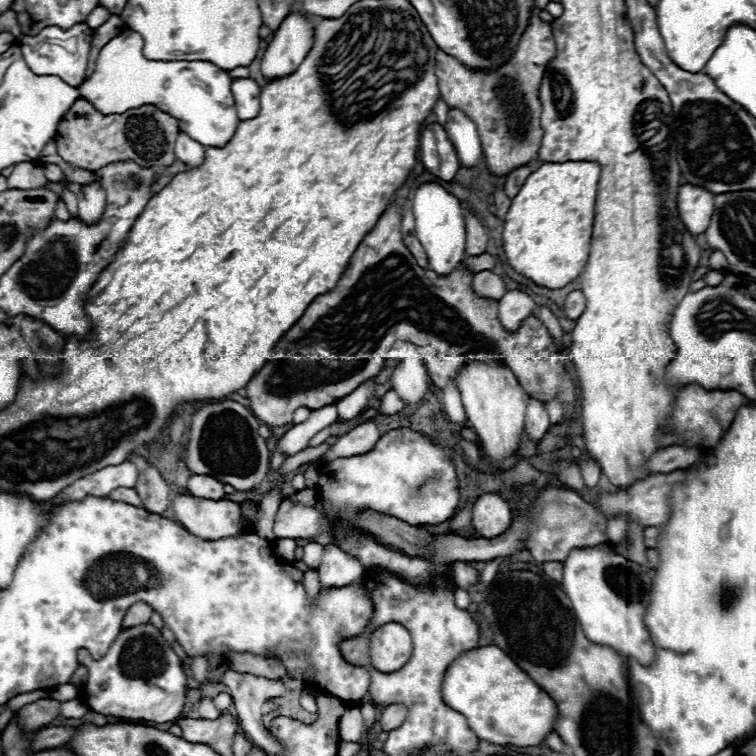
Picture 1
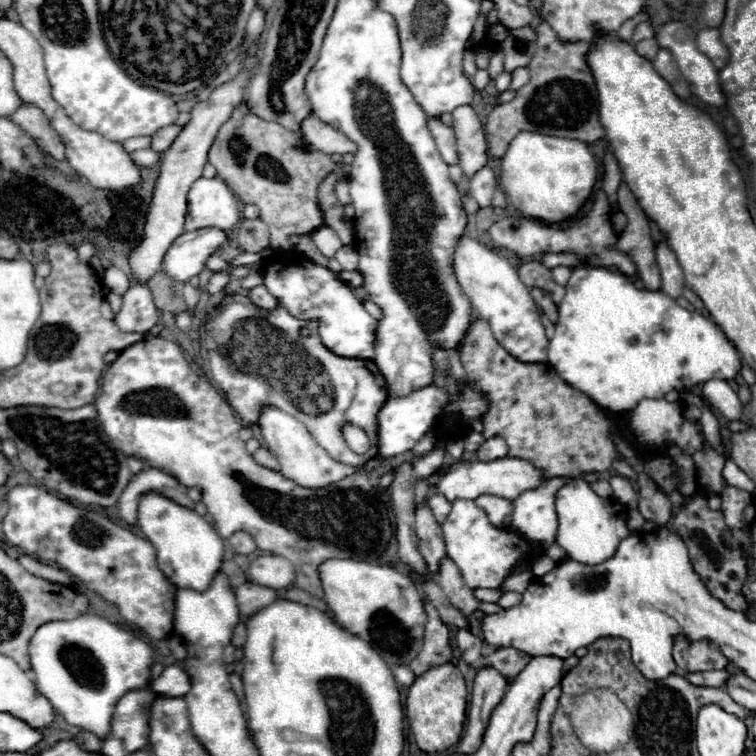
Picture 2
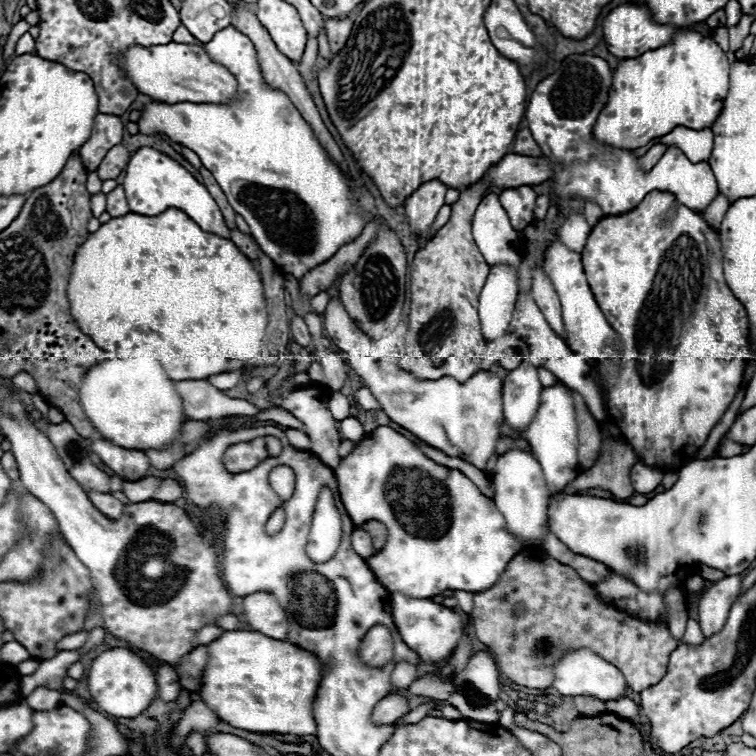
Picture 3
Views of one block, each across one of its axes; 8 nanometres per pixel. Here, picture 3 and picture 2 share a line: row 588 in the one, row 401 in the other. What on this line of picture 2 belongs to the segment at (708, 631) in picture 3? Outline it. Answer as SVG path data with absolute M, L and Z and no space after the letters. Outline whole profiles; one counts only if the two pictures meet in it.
M708 380L702 388L702 398L718 412L718 416L726 420L740 420L742 402L726 380Z

